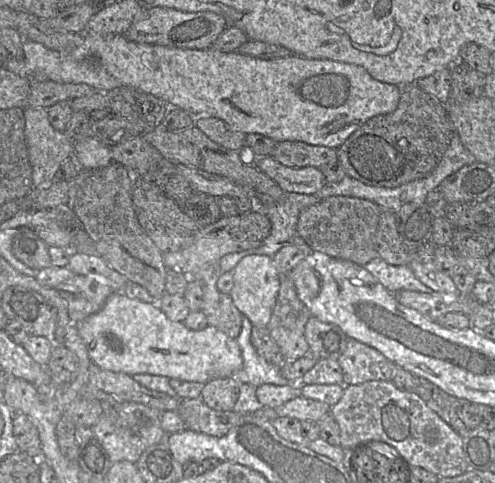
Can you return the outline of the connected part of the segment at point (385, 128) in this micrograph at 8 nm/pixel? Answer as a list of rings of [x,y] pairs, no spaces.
[[[417,83],[398,84],[398,86],[400,86],[400,100],[396,110],[369,119],[336,149],[338,160],[346,175],[368,185],[393,188],[428,177],[437,168],[451,139],[457,134],[445,104],[422,90]]]

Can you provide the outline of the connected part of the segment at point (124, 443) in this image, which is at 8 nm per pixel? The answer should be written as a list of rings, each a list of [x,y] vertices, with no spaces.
[[[120,401],[116,405],[104,407],[105,412],[91,428],[108,453],[111,463],[136,463],[145,449],[164,441],[167,437],[161,427],[162,411],[156,408],[129,401]]]

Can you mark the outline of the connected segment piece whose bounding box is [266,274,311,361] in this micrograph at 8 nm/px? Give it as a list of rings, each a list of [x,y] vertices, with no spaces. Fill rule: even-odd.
[[[282,274],[281,284],[270,321],[266,328],[279,346],[284,361],[296,360],[310,352],[305,339],[305,325],[311,313],[299,299],[288,274]]]

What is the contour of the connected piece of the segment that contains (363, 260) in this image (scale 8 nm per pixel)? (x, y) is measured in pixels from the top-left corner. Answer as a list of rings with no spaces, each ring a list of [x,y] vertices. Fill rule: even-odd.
[[[331,196],[302,210],[297,223],[297,235],[313,250],[334,258],[364,265],[378,256],[375,236],[382,208],[360,198]]]

